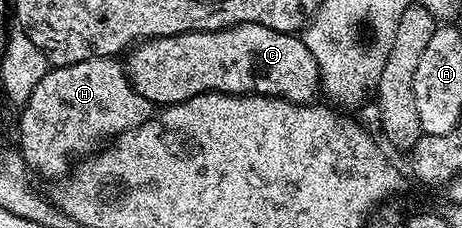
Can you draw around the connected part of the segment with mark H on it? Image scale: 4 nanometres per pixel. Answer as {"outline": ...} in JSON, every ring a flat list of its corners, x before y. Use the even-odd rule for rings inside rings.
{"outline":[[93,57,89,61,77,61,68,67,52,66,45,77,41,77,37,89,33,89,33,97,22,104,20,111,23,112,19,115,18,151,32,172,40,171,45,178,59,181,72,170,71,158,74,155,90,156,100,145,114,141,127,131,139,127,151,118,153,104,141,93,137,93,137,89,133,89,126,66,118,58]]}

